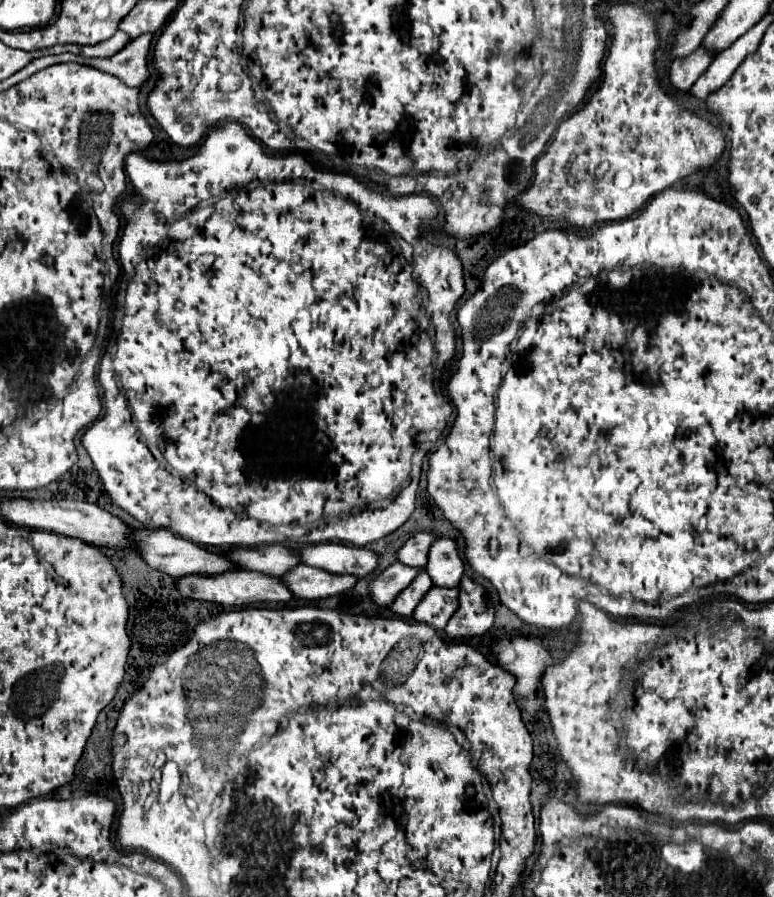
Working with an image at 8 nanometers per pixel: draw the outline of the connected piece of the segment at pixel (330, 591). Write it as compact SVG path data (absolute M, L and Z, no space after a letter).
M296 566L290 574L282 578L296 598L318 600L328 596L340 596L354 590L358 576L352 574L332 574L314 566Z

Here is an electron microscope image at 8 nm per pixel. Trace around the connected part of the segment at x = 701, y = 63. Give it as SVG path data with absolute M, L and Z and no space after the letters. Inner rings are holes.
M698 46L692 54L684 58L676 58L670 66L670 82L678 90L690 90L696 78L706 72L714 56L716 56L714 50L706 50L706 46Z

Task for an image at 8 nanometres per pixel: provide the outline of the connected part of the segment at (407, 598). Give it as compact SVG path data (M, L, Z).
M424 572L424 574L418 574L412 582L412 586L408 586L388 608L396 614L396 616L404 616L404 618L410 618L414 614L414 608L418 606L418 602L426 596L426 590L432 588L432 580L430 576Z

